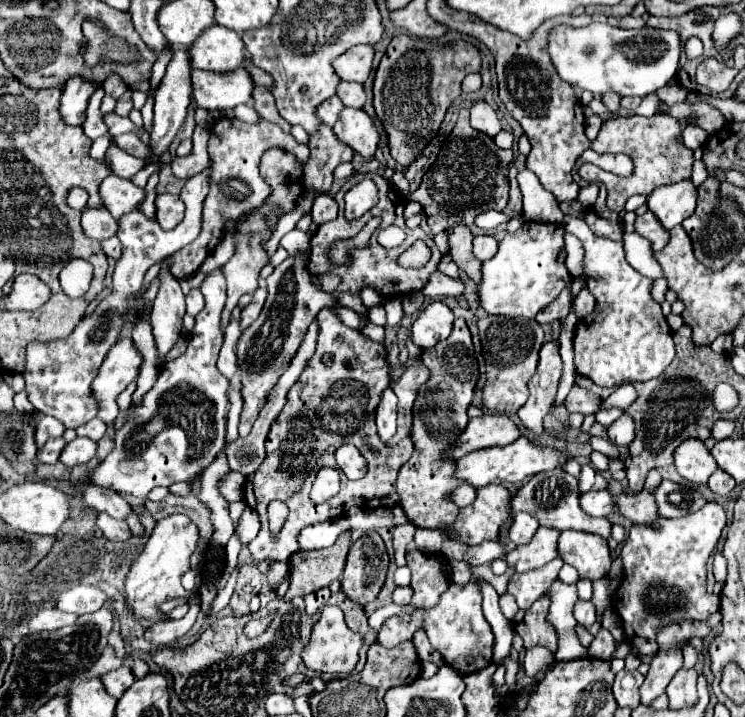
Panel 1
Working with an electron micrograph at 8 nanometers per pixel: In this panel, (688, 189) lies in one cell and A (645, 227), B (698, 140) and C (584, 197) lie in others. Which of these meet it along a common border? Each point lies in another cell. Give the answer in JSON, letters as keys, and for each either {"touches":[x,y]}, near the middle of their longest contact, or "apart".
{"A":{"touches":[658,220]},"B":"apart","C":"apart"}

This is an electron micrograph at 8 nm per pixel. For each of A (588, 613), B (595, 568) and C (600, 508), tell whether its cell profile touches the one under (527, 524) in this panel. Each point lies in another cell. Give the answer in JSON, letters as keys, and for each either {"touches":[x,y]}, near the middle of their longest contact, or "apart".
{"A":"apart","B":"apart","C":"apart"}

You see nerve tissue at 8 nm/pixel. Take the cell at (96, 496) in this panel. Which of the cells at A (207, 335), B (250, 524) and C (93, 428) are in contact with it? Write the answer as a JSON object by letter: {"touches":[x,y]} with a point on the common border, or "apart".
{"A":{"touches":[102,487]},"B":"apart","C":"apart"}

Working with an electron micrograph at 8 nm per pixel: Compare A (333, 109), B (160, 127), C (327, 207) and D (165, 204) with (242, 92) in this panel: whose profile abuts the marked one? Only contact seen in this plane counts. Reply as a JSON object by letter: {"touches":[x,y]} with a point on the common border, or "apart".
{"A":"apart","B":{"touches":[191,84]},"C":"apart","D":"apart"}

